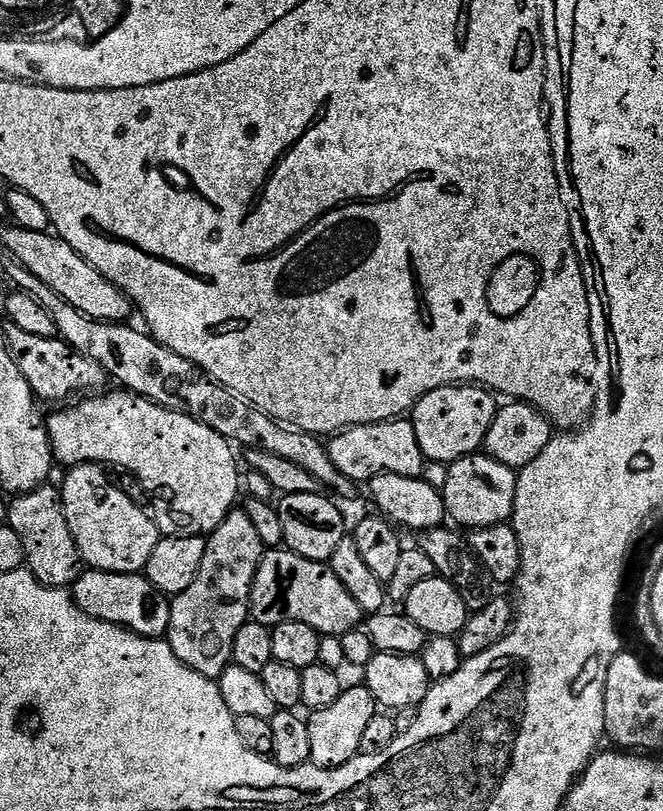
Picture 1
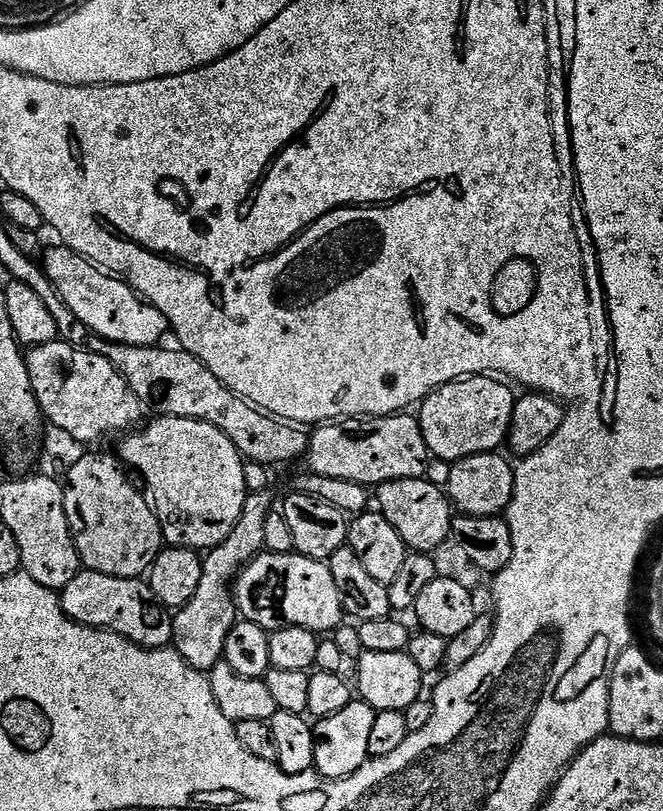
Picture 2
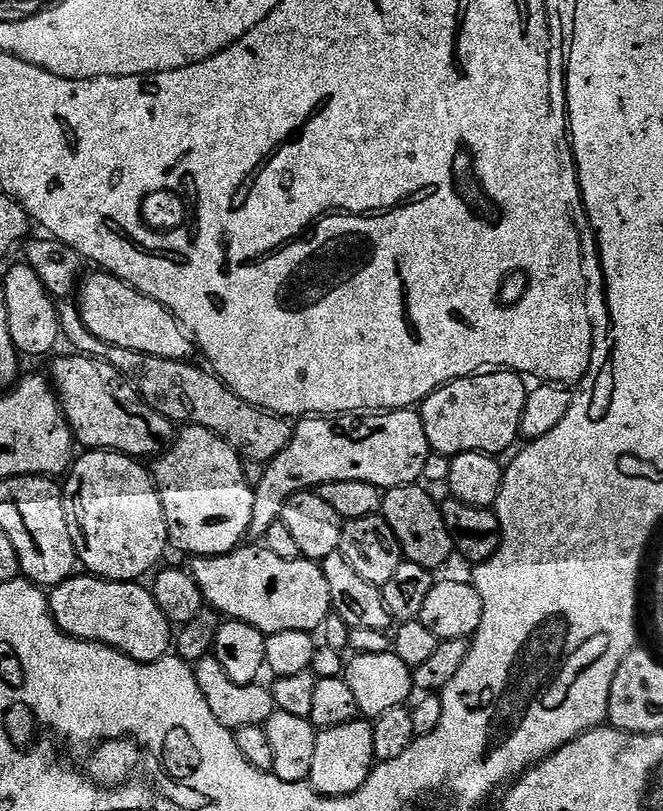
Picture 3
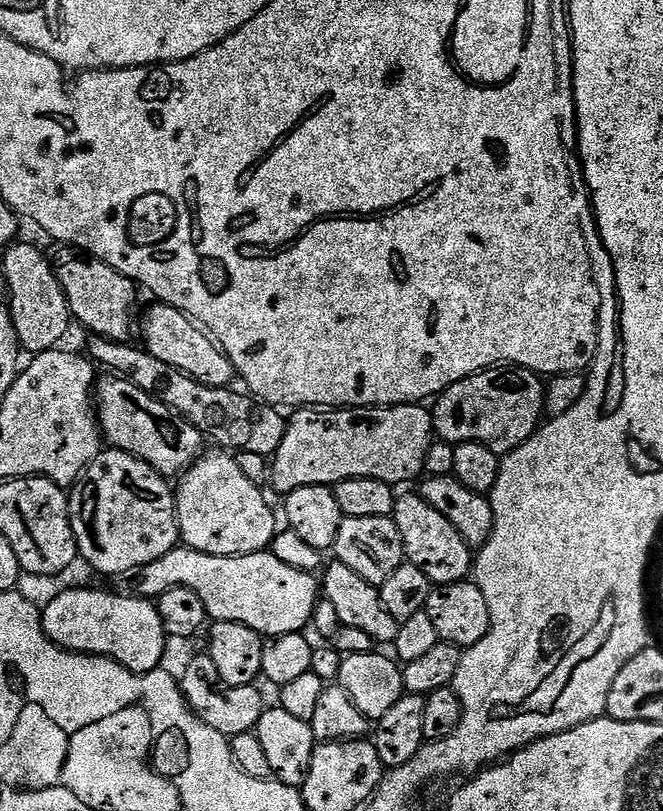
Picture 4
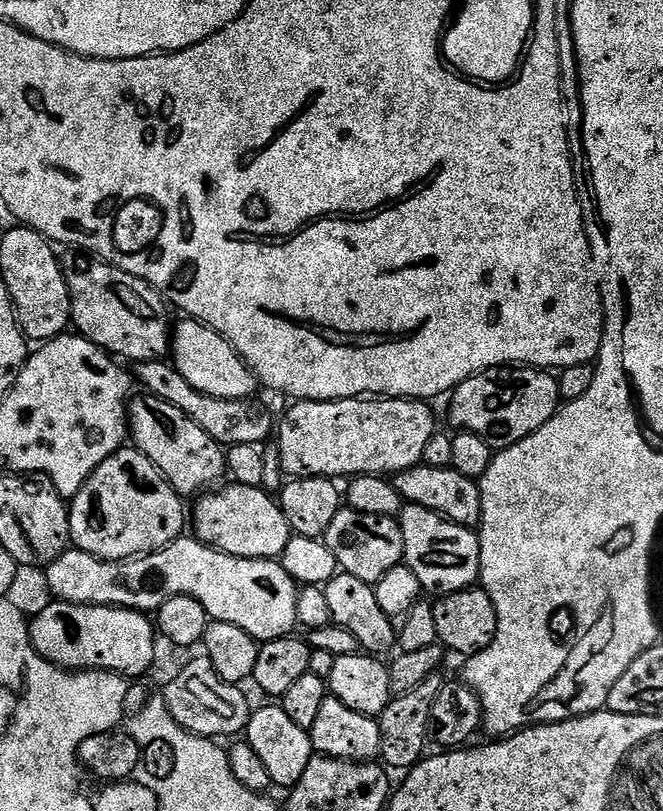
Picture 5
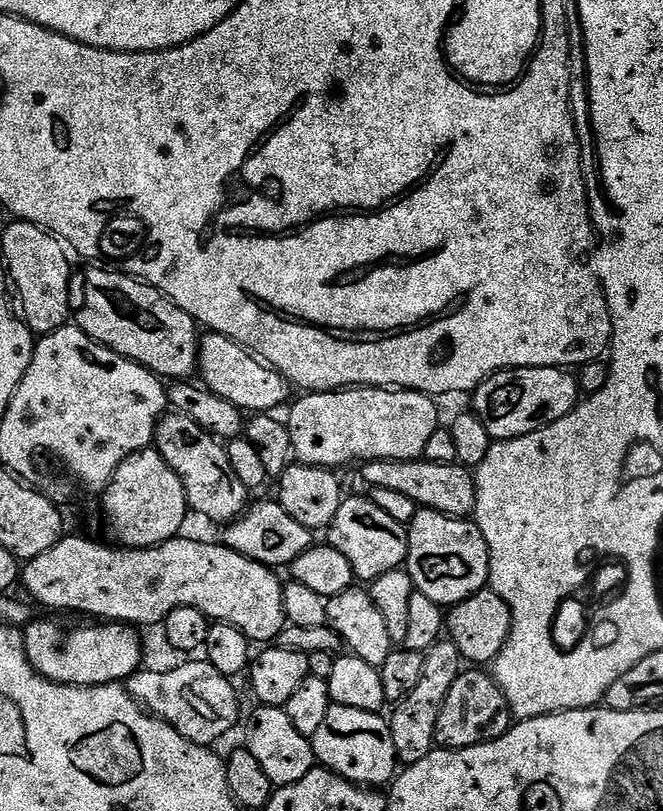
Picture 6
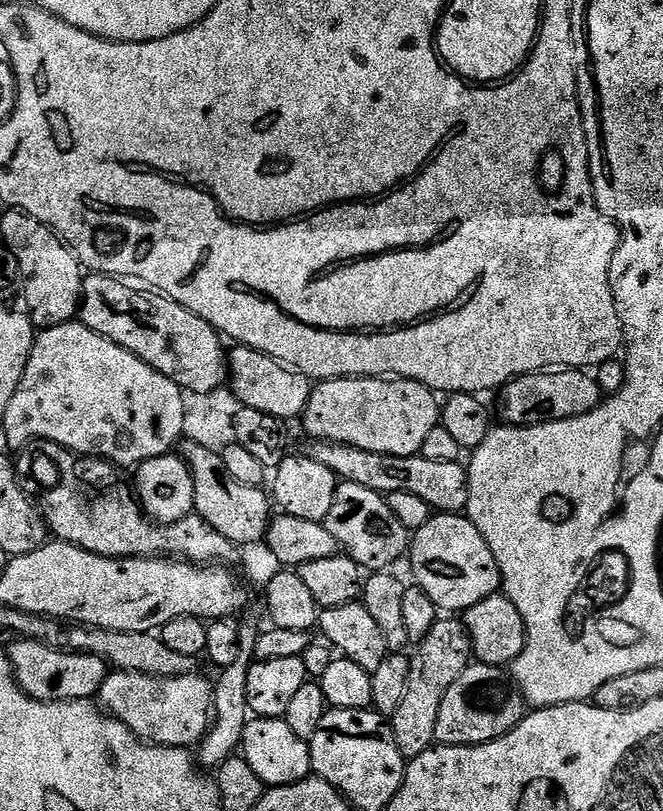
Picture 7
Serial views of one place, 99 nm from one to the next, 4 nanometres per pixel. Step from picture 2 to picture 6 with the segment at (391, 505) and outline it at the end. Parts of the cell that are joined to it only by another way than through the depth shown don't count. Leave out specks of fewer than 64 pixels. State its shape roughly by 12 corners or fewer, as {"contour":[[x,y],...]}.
{"contour":[[421,507],[406,571],[441,606],[488,584],[488,547],[471,519]]}

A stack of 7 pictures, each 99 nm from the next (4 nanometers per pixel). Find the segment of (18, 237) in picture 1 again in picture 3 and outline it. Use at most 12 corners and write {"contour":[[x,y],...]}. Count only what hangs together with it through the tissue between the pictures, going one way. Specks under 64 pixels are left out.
{"contour":[[103,270],[78,290],[83,324],[171,360],[196,347],[168,308]]}

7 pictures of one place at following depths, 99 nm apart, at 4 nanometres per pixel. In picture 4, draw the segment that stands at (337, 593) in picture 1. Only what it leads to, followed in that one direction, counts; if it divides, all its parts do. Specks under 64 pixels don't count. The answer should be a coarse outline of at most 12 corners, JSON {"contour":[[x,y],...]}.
{"contour":[[177,546],[139,569],[135,595],[194,590],[213,621],[265,638],[304,632],[313,573],[268,550]]}

